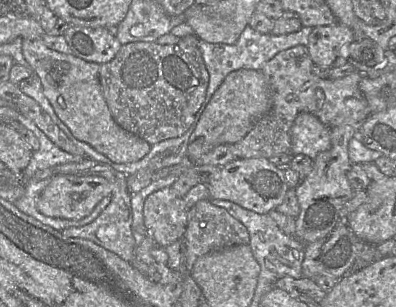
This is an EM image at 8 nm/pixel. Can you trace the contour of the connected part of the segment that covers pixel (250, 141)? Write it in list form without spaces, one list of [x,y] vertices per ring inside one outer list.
[[[297,45],[276,54],[266,62],[260,70],[267,78],[272,92],[272,107],[270,111],[261,117],[247,133],[247,135],[235,144],[237,159],[243,158],[267,158],[272,159],[277,155],[293,155],[290,131],[298,114],[306,112],[316,116],[324,125],[333,128],[343,124],[355,127],[360,125],[371,114],[364,94],[359,88],[363,75],[355,71],[339,79],[320,78],[313,73],[314,63],[309,55],[307,46]]]

